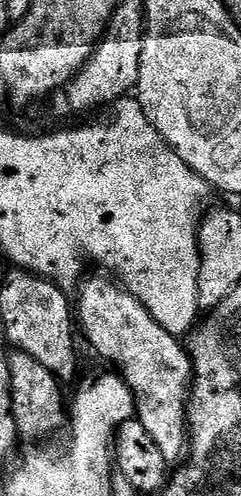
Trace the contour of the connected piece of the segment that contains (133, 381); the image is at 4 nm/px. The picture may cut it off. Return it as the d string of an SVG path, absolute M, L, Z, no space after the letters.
M96 273L91 277L83 280L82 286L79 288L78 294L80 294L80 307L78 303L78 323L81 327L83 336L84 333L88 337L92 347L105 359L108 363L113 363L115 370L121 377L127 381L129 389L132 391L134 396L134 411L138 416L142 425L146 427L146 432L150 433L156 445L162 451L162 455L170 465L180 465L187 460L190 454L190 428L188 425L188 402L190 400L190 388L192 386L192 357L188 354L185 344L181 342L177 336L170 334L166 329L158 323L152 314L144 308L142 301L138 301L132 294L126 290L126 288L120 286L119 282L115 278L109 277L104 273Z

